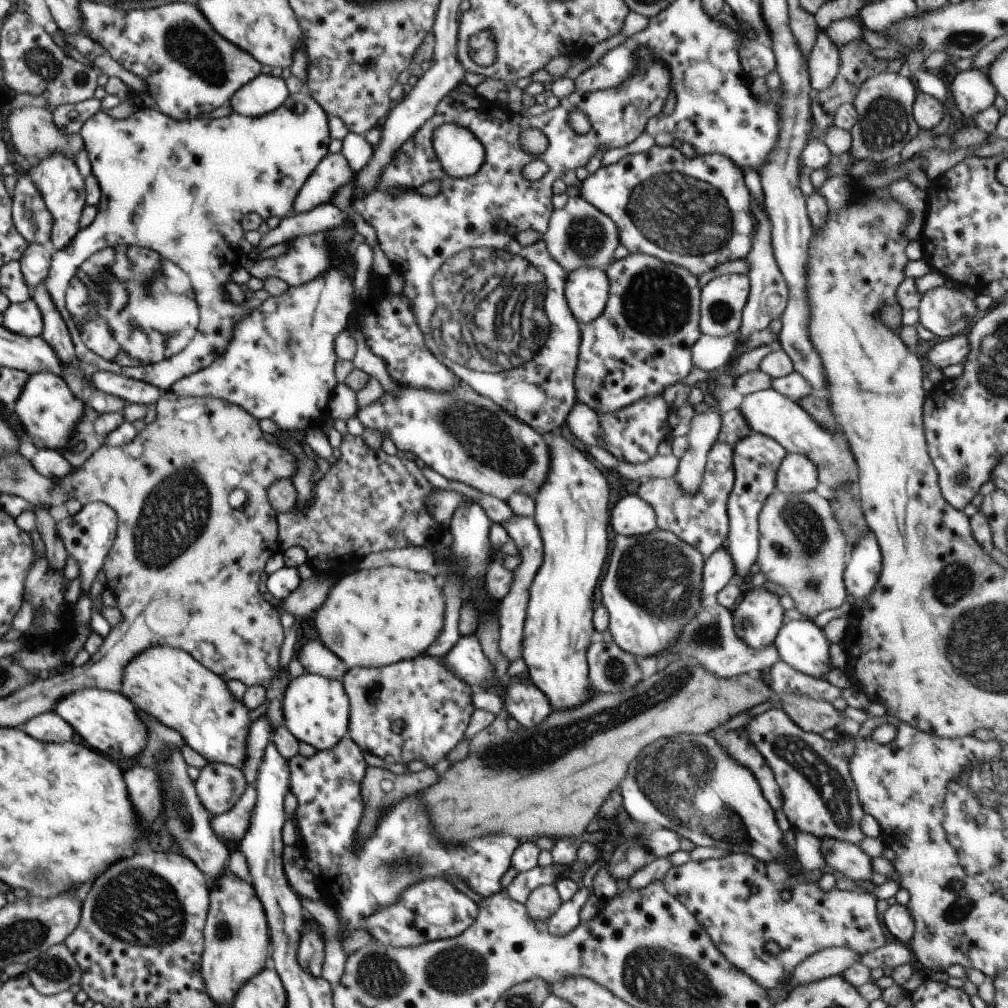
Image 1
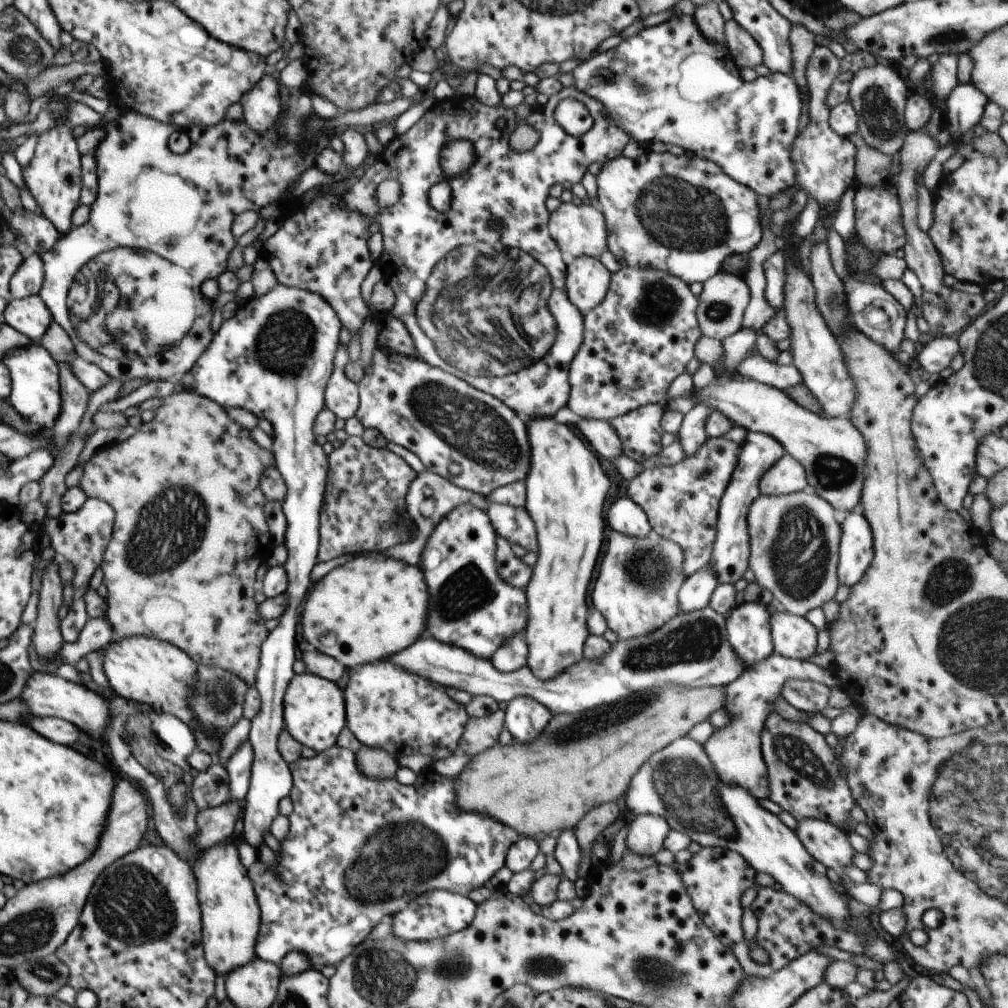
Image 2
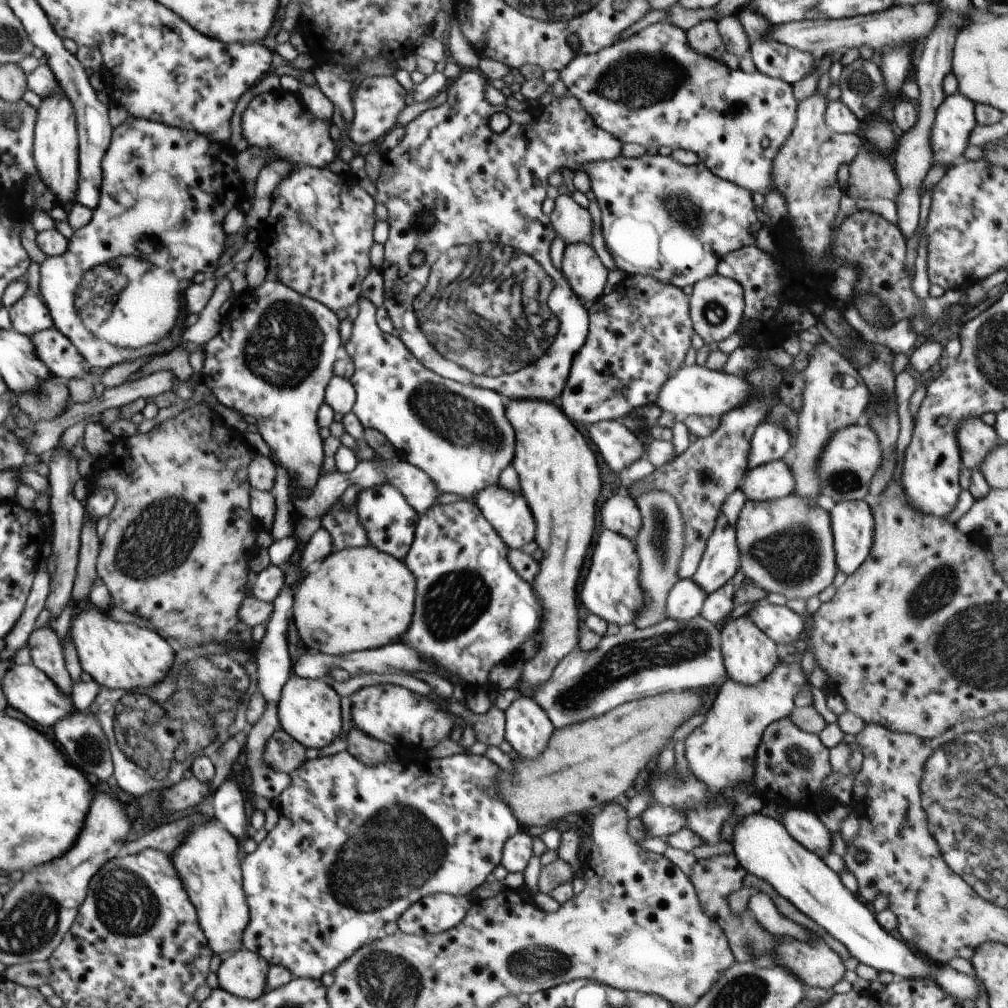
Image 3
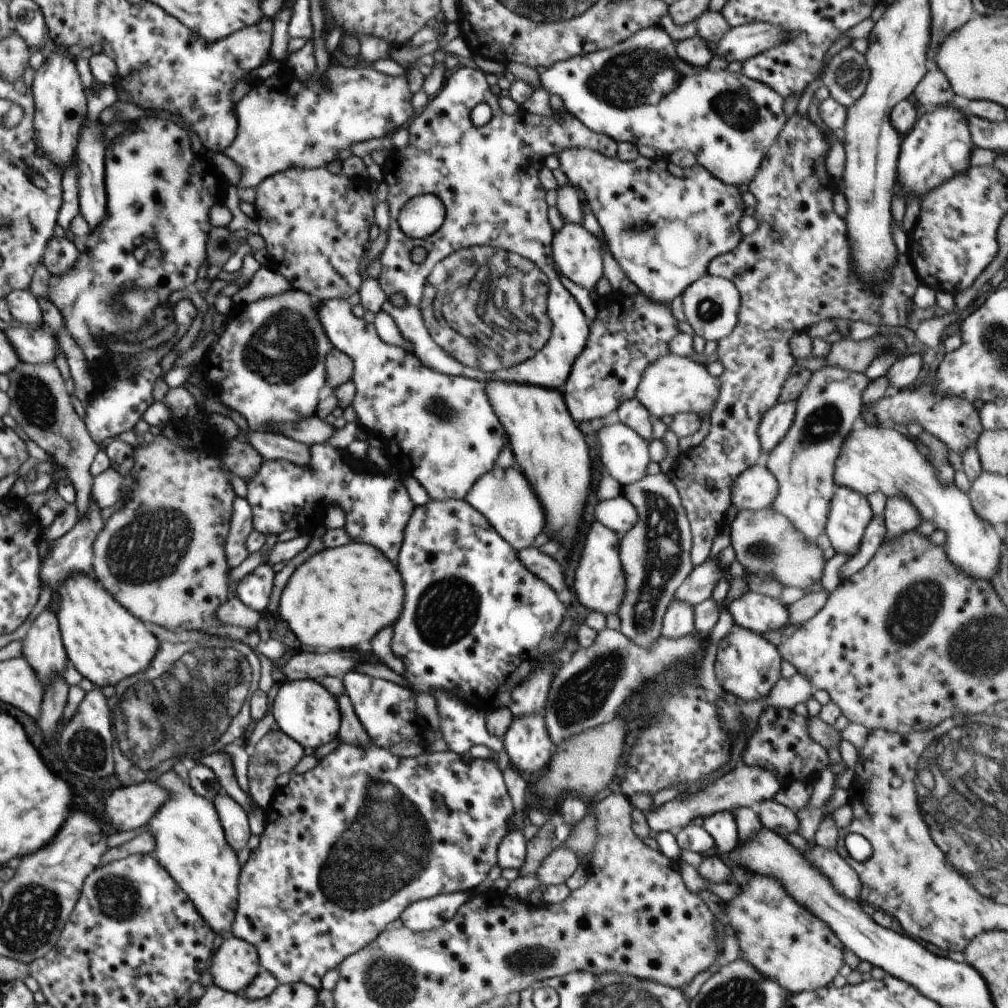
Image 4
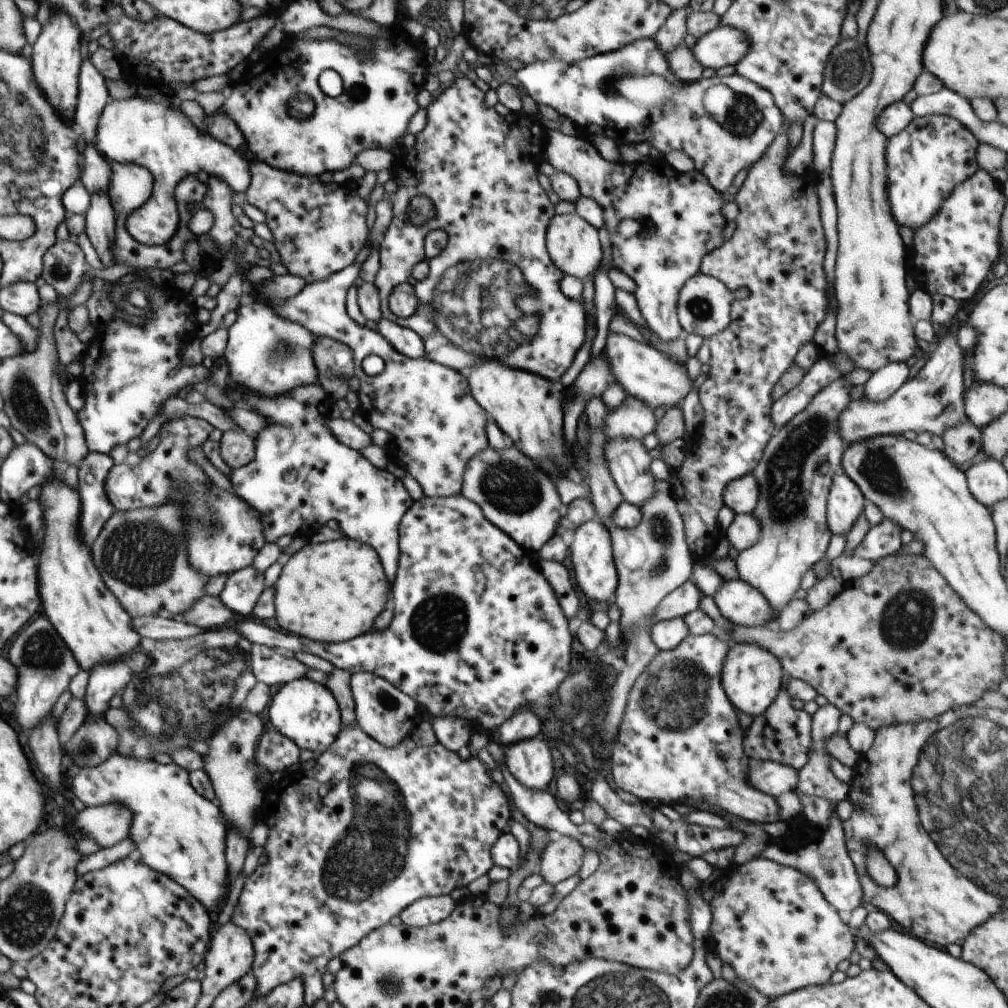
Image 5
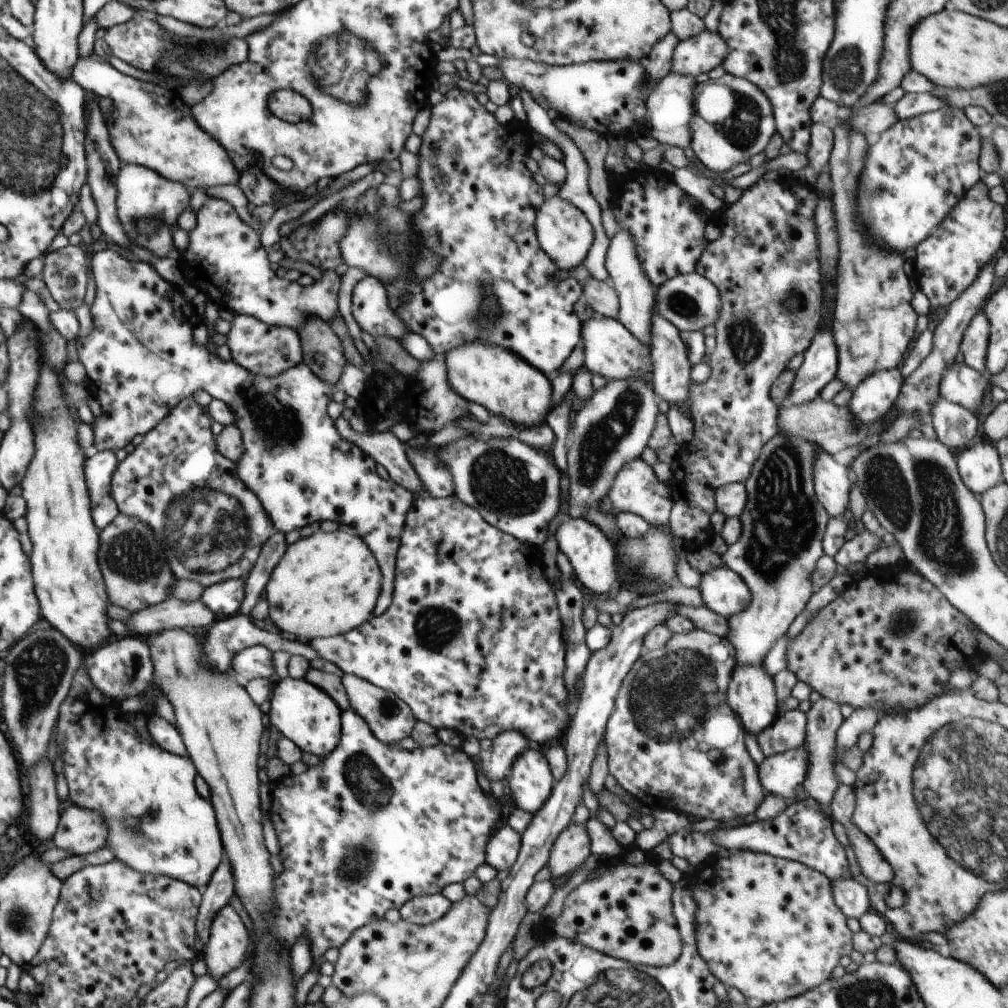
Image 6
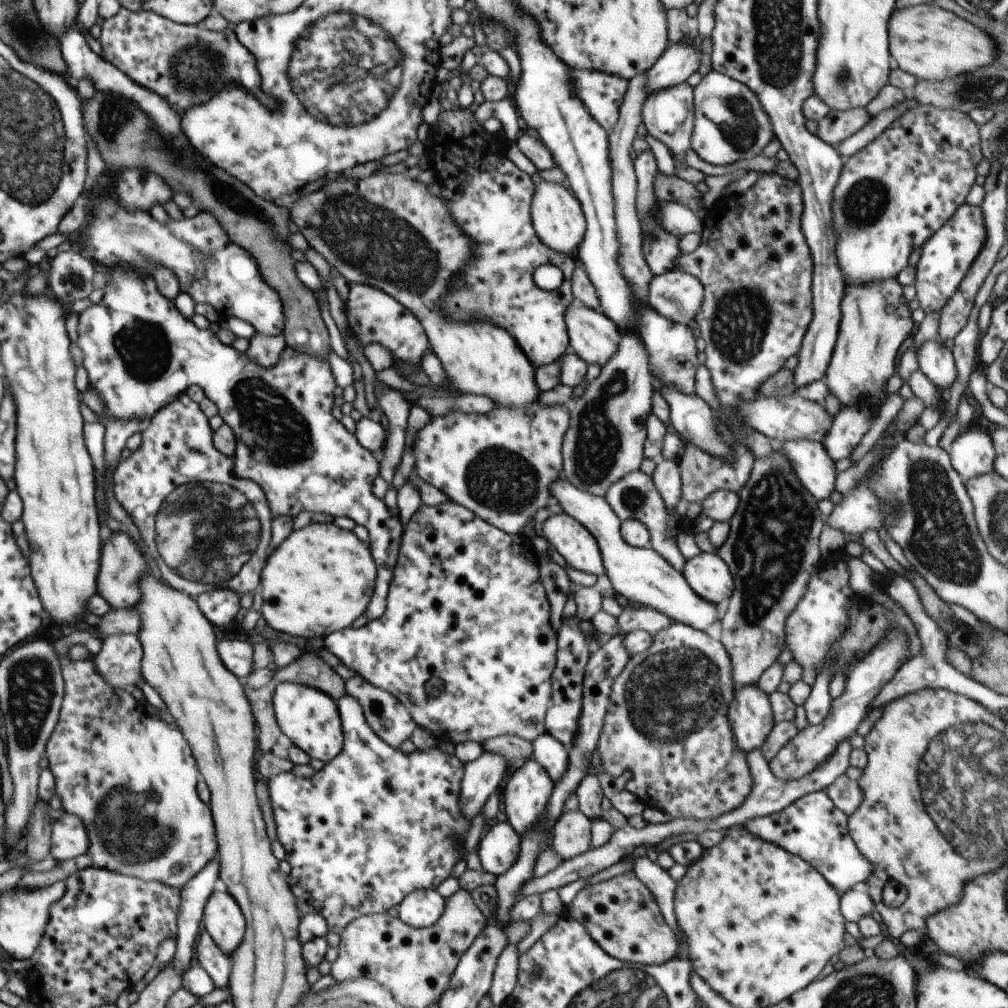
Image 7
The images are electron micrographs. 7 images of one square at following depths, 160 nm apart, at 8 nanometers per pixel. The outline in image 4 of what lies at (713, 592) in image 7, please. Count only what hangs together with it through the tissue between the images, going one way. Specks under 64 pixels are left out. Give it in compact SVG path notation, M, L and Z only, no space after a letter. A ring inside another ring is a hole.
M752 591L734 600L727 609L740 628L760 634L782 631L784 626L789 625L786 605L782 605L777 598Z

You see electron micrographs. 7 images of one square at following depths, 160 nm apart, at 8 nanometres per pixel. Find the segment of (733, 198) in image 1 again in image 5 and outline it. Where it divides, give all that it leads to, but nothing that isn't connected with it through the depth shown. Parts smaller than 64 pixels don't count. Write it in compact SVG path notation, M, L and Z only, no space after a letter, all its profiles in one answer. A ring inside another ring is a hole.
M544 129L544 131L543 156L546 157L546 162L558 171L570 174L576 180L581 196L596 200L603 210L604 226L610 233L613 246L612 265L626 273L636 283L633 295L638 301L638 307L649 330L663 341L684 338L686 333L680 326L676 314L678 292L682 290L682 284L688 278L700 273L702 258L725 244L724 228L727 220L722 216L722 206L725 202L720 192L714 190L698 170L682 174L674 170L662 156L653 158L651 162L648 160L635 165L623 161L608 162L583 134L566 136L556 130ZM628 218L640 223L641 228L638 234L624 238L618 232L618 226L622 220Z

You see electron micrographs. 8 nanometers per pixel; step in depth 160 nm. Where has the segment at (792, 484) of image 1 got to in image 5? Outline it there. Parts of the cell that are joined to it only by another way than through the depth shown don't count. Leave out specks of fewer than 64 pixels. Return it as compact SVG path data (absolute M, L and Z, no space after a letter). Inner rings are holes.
M754 474L732 480L722 492L723 504L735 514L750 514L758 503L758 482Z

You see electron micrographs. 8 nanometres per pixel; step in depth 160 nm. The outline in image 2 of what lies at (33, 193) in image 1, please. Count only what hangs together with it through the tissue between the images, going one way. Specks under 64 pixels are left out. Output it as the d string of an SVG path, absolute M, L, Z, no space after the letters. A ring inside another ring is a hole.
M14 208L11 218L11 227L18 230L21 236L24 236L26 244L31 248L31 252L44 254L50 250L61 234L56 227L43 215L35 214L21 208Z

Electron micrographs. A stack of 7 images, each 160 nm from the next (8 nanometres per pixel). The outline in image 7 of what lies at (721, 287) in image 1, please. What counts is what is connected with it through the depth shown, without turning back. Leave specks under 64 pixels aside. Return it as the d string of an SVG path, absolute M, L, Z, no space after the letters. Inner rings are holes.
M673 269L654 275L648 286L648 302L664 318L688 325L698 314L704 288L692 274Z

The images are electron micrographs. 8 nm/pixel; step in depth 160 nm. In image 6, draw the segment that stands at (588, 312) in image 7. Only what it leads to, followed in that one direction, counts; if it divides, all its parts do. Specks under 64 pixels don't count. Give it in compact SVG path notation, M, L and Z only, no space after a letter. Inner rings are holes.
M594 315L594 318L589 321L582 322L581 339L584 342L584 366L590 374L597 373L608 381L642 379L652 386L653 368L650 346L644 346L642 342L638 342L620 321Z

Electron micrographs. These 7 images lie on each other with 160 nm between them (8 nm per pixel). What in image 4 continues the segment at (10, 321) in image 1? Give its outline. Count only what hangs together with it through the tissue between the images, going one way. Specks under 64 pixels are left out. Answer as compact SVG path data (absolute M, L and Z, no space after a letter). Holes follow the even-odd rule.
M29 289L12 291L6 298L14 320L33 327L44 325L43 310Z

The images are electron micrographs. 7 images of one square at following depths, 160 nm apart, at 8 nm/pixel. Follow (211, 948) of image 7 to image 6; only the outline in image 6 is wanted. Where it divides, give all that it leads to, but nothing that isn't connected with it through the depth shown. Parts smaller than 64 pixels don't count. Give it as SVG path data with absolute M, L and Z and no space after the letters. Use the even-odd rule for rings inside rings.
M225 854L210 882L201 891L202 898L195 924L200 949L209 939L210 927L217 912L229 904L235 892L232 865Z

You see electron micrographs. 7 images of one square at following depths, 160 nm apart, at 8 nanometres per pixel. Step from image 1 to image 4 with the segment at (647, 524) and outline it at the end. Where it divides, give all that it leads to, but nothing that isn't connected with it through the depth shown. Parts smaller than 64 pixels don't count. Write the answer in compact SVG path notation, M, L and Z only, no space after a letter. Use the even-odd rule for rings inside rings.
M621 493L599 501L595 508L596 521L624 536L638 520L636 507Z

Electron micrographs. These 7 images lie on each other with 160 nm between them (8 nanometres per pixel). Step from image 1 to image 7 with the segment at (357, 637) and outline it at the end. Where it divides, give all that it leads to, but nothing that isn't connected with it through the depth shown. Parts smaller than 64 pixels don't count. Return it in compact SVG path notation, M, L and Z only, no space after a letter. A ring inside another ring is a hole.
M332 522L330 524L312 523L301 530L292 530L290 536L271 552L264 564L264 568L262 568L260 593L264 598L264 606L262 606L261 616L264 617L264 620L272 629L278 632L290 634L294 637L298 636L298 638L324 638L334 632L350 627L357 618L364 615L366 606L370 604L370 596L374 591L376 574L376 564L370 554L368 544L361 542L352 531L343 530Z

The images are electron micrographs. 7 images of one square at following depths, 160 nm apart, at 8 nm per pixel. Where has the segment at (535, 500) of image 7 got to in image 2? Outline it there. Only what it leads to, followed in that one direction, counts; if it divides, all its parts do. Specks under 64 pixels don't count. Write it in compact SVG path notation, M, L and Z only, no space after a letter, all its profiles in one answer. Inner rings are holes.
M491 503L486 512L497 535L508 543L518 544L529 552L539 549L534 522L524 507Z

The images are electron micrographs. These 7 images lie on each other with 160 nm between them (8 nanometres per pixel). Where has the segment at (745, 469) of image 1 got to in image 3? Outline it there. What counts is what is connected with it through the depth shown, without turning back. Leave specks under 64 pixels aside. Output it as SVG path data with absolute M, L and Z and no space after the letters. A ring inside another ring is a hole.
M762 421L752 435L750 446L748 468L752 470L784 458L793 442L790 432L784 427ZM739 486L732 494L729 494L722 503L714 530L707 540L704 554L692 578L692 580L696 581L696 584L704 590L706 595L718 590L721 586L724 586L728 581L732 580L734 574L741 568L741 554L736 538L736 525L740 511L747 500L747 496Z

